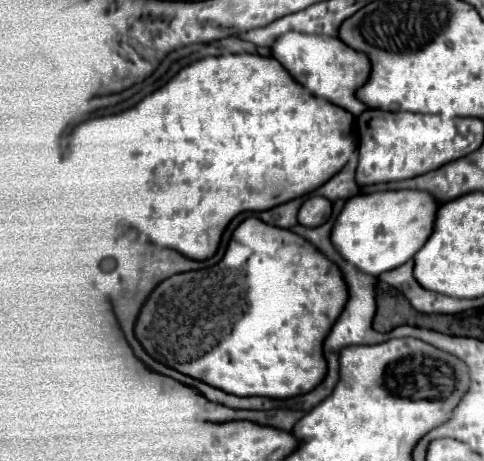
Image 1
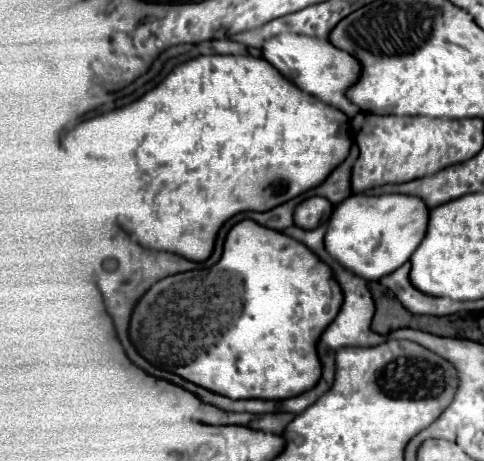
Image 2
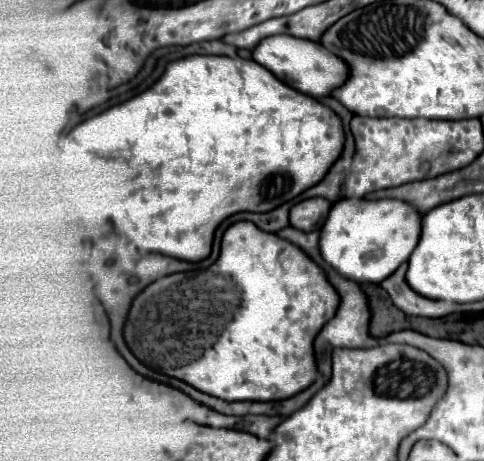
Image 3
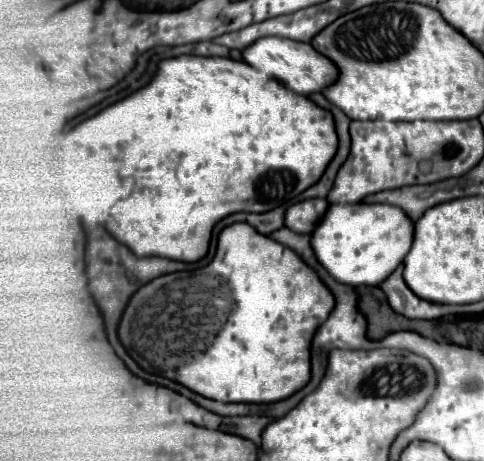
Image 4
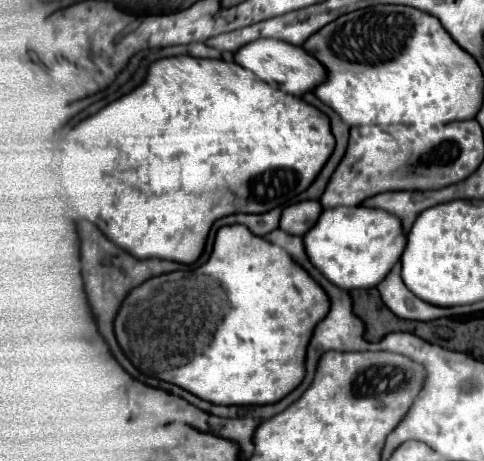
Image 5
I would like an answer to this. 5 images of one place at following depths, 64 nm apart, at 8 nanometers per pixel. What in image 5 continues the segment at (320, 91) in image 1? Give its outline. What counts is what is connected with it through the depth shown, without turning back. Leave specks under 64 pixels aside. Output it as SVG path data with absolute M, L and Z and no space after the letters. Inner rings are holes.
M256 40L256 44L246 44L244 48L240 48L240 52L236 52L234 60L246 70L252 70L260 80L278 84L282 92L288 92L292 96L302 96L316 88L320 80L324 80L324 66L316 58L308 56L302 46L284 44L282 40Z

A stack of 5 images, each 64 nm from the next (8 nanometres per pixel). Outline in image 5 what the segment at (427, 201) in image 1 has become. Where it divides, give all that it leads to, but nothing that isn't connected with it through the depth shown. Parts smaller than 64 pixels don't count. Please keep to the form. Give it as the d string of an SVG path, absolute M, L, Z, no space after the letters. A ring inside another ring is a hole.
M330 208L320 214L312 232L304 236L304 246L312 264L332 284L344 290L354 290L374 288L384 280L384 276L400 260L406 248L406 236L402 222L382 208Z

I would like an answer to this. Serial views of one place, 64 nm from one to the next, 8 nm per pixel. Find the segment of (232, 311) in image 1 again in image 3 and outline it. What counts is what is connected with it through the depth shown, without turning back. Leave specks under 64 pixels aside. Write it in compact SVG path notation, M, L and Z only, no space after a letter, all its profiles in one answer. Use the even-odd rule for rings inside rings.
M242 220L232 224L222 238L222 250L218 260L206 268L206 270L198 270L198 272L180 272L180 274L170 274L164 276L156 282L152 282L144 292L140 292L130 308L126 326L124 326L124 338L128 348L134 352L134 356L144 362L146 366L152 366L152 356L154 356L154 370L174 376L210 396L228 400L228 402L236 402L236 400L260 400L260 402L270 402L270 400L286 400L296 396L298 392L306 390L312 382L314 382L314 372L318 374L316 368L316 358L314 358L314 338L320 332L320 328L332 320L332 316L336 314L336 308L340 304L340 296L338 292L332 288L332 284L328 282L328 278L324 276L324 270L314 264L314 260L310 256L304 254L304 250L296 248L296 244L288 244L288 240L272 234L272 232L264 232L260 230L254 222Z

